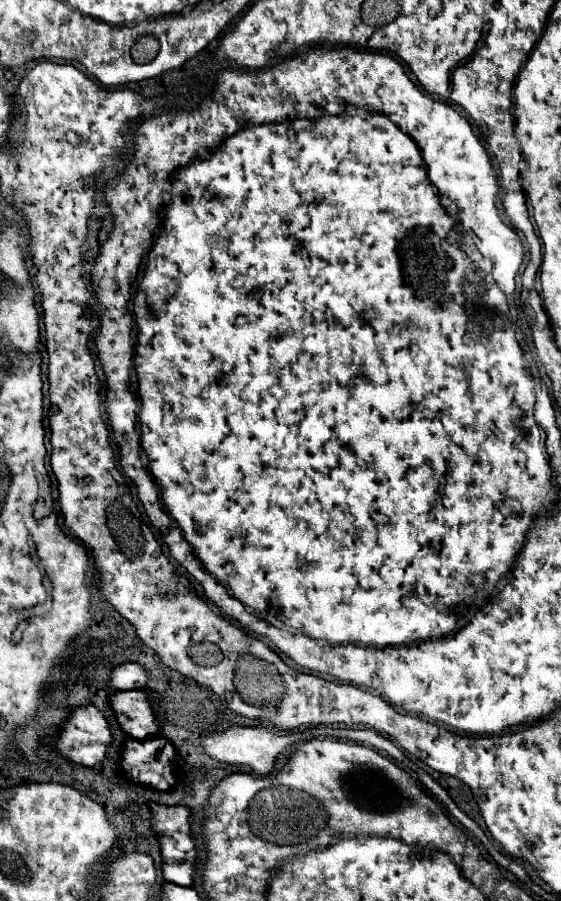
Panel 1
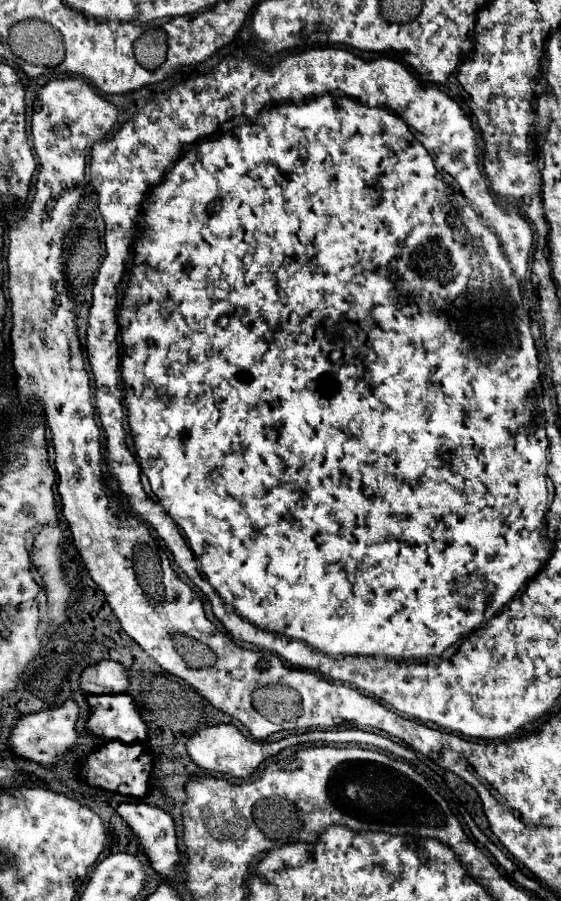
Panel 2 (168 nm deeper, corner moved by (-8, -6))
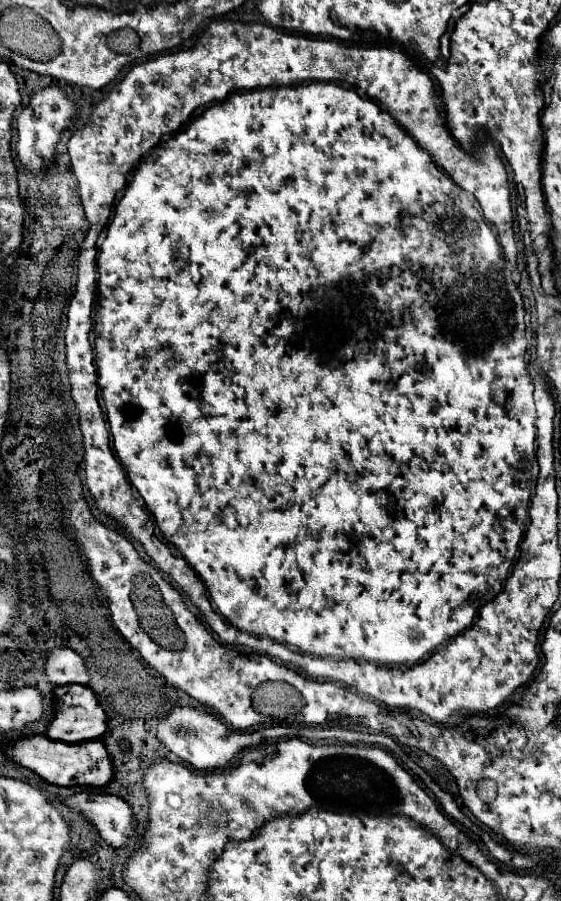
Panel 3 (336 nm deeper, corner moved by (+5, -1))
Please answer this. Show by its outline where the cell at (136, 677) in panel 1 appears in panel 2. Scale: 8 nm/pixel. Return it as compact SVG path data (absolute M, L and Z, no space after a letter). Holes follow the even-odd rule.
M100 660L100 664L84 668L80 688L88 694L122 694L128 688L128 676L118 662Z

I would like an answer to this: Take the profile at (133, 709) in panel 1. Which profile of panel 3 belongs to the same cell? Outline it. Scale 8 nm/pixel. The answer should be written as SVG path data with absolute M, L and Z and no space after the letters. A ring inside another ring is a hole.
M61 685L55 689L57 703L55 703L55 719L47 729L47 737L55 741L91 741L101 739L107 733L107 715L91 687L85 685Z

